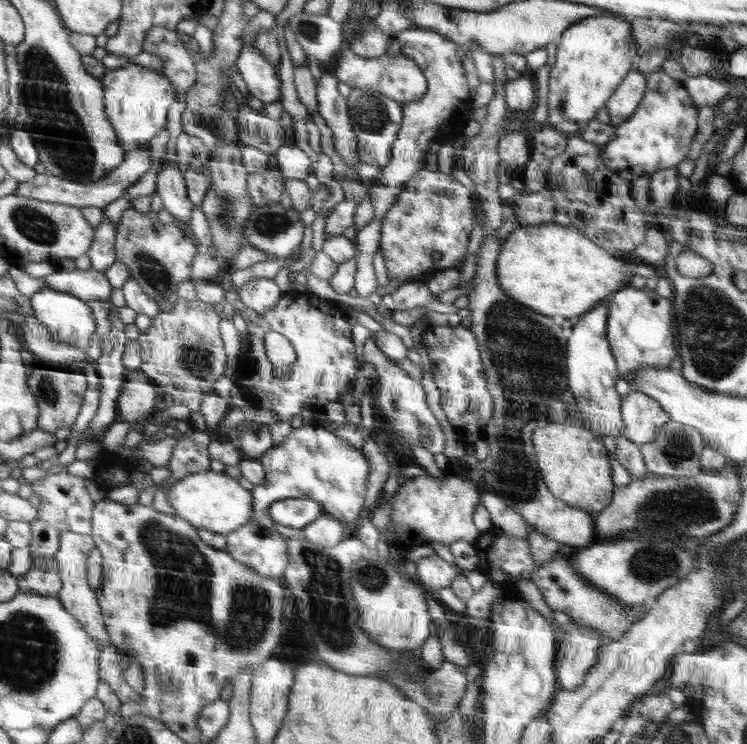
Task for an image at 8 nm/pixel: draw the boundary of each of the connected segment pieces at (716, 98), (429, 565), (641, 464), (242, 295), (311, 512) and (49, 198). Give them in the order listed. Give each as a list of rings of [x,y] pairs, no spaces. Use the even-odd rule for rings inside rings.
[[[708,74],[688,77],[684,85],[698,107],[720,108],[725,105],[725,97],[730,92],[730,87],[718,82],[718,77]]]
[[[436,554],[417,560],[416,568],[420,582],[435,590],[449,586],[460,573],[455,565],[450,565]]]
[[[623,436],[604,437],[601,441],[609,454],[628,470],[633,481],[641,479],[648,473],[639,445]]]
[[[255,278],[245,282],[238,290],[239,300],[256,314],[264,314],[281,297],[281,291],[273,278]]]
[[[307,497],[274,502],[268,508],[268,512],[270,512],[270,520],[273,522],[301,530],[324,514],[322,505]]]
[[[148,144],[148,150],[127,152],[120,166],[112,170],[108,177],[95,183],[69,181],[48,172],[44,174],[36,173],[35,177],[32,177],[29,181],[18,183],[18,188],[13,193],[24,198],[34,198],[39,201],[75,206],[81,209],[84,207],[98,207],[103,209],[107,204],[111,204],[113,200],[124,196],[124,190],[137,180],[140,180],[140,177],[150,170],[151,164],[150,145]]]

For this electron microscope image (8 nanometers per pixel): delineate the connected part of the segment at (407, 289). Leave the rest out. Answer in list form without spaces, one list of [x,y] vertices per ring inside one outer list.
[[[409,281],[402,283],[396,290],[381,296],[386,308],[394,312],[396,310],[410,310],[412,308],[424,307],[428,311],[450,314],[458,312],[455,304],[442,303],[438,301],[438,295],[433,295],[424,281]]]

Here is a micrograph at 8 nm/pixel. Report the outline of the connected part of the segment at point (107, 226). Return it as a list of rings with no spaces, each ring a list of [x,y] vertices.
[[[103,212],[101,225],[95,228],[94,238],[86,256],[90,258],[94,270],[105,272],[106,268],[115,261],[115,236],[116,226]]]

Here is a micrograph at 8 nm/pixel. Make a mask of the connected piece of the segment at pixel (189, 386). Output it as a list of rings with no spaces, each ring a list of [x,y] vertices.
[[[179,297],[170,312],[160,311],[154,319],[151,320],[151,326],[140,334],[137,341],[140,345],[141,366],[140,372],[146,374],[152,382],[158,384],[158,391],[172,395],[176,398],[176,405],[180,402],[192,404],[196,400],[200,404],[202,396],[206,398],[212,394],[214,383],[225,377],[226,372],[232,368],[232,362],[228,360],[223,340],[219,333],[220,316],[215,311],[212,303],[204,302],[199,299],[187,300]]]

